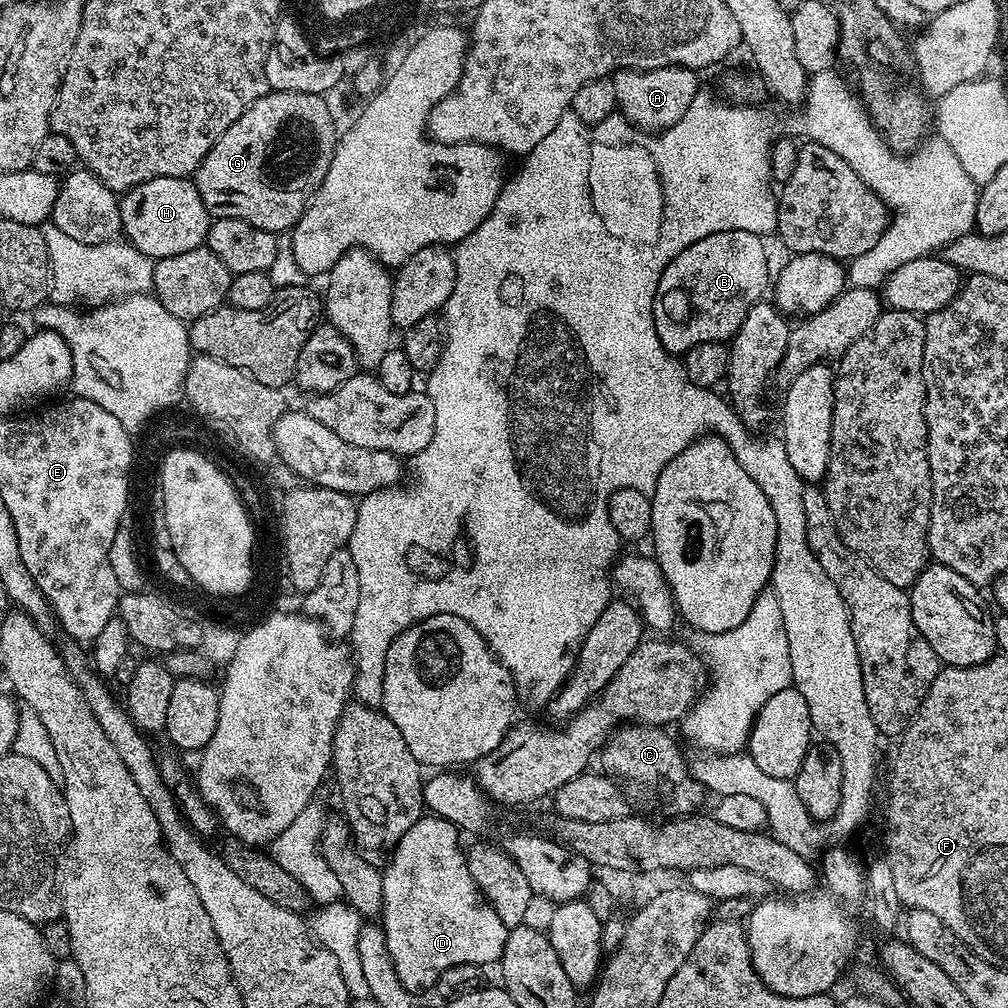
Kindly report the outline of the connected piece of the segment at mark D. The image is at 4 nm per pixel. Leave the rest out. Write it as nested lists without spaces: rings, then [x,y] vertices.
[[[425,814],[406,834],[382,868],[382,906],[378,917],[384,929],[386,950],[394,958],[394,970],[398,970],[398,982],[406,990],[419,994],[423,988],[435,989],[438,978],[450,966],[463,964],[495,965],[506,946],[509,925],[498,918],[478,890],[474,878],[470,878],[470,866],[465,845],[460,845],[461,829],[441,816]]]

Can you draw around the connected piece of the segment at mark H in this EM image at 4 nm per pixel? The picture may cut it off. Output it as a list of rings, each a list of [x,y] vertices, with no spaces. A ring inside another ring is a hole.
[[[150,178],[150,182],[123,193],[119,201],[120,227],[127,243],[153,261],[170,258],[170,254],[186,254],[186,250],[199,248],[208,239],[210,217],[191,179]]]

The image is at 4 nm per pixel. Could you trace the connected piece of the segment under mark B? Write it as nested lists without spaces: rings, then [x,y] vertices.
[[[726,230],[718,234],[710,234],[706,238],[702,238],[702,242],[694,242],[690,246],[686,246],[686,250],[682,250],[682,254],[678,254],[678,258],[674,258],[670,262],[670,266],[662,269],[660,280],[654,286],[652,293],[652,326],[658,330],[658,338],[662,342],[662,346],[667,352],[673,354],[683,354],[689,352],[694,346],[698,346],[702,342],[721,342],[731,341],[736,331],[742,326],[742,318],[746,318],[746,314],[756,304],[761,303],[764,287],[769,287],[770,272],[768,276],[768,256],[764,253],[765,241],[758,234],[754,234],[750,230]]]

